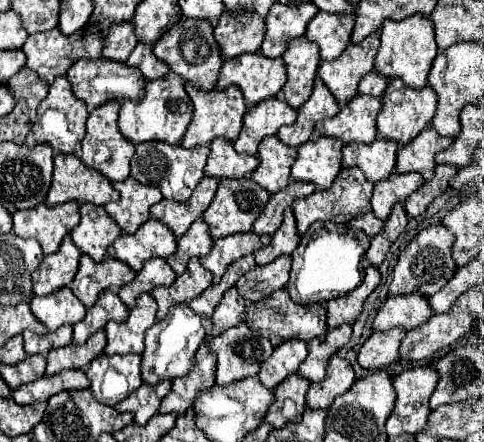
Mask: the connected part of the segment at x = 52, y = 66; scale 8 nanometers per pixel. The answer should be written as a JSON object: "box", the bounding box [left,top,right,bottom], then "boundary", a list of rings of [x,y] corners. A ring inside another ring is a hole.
{"box":[22,28,104,84],"boundary":[[[58,28],[48,30],[48,32],[38,32],[38,34],[30,34],[26,44],[22,46],[22,52],[26,54],[26,66],[32,68],[34,72],[38,72],[38,76],[52,84],[56,76],[64,76],[66,70],[80,58],[90,58],[90,60],[98,60],[102,56],[102,48],[104,48],[104,40],[92,32],[88,32],[86,28],[64,36]]]}

